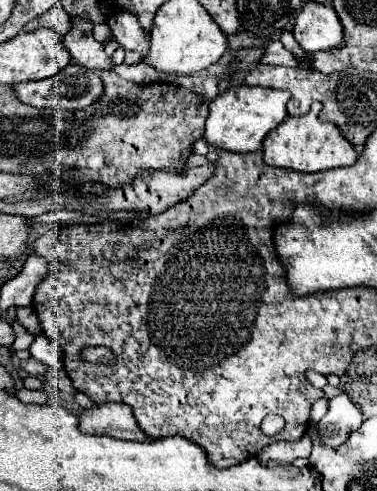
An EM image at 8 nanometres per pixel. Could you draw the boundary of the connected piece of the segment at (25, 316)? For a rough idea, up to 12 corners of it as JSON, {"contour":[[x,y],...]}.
{"contour":[[18,307],[18,321],[32,335],[42,333],[30,307]]}

